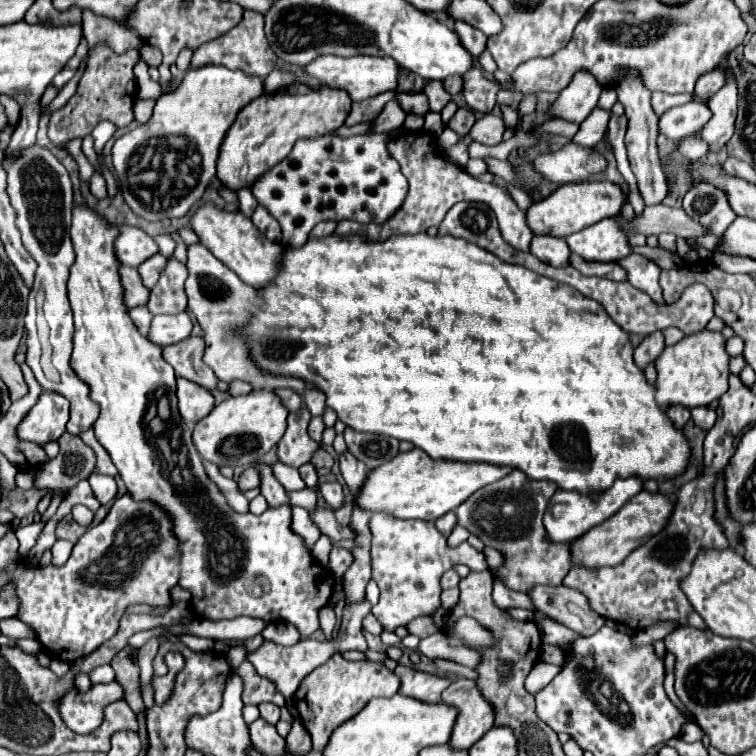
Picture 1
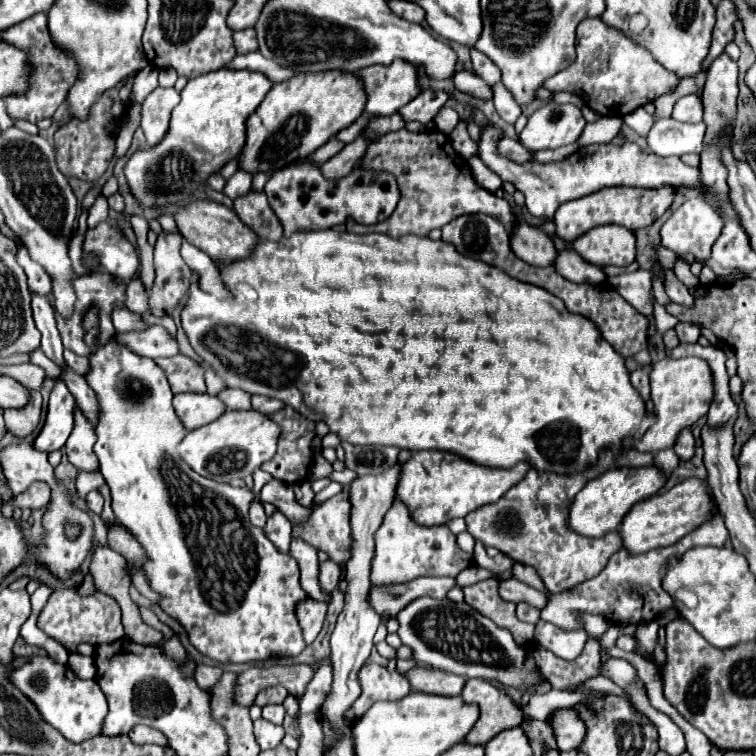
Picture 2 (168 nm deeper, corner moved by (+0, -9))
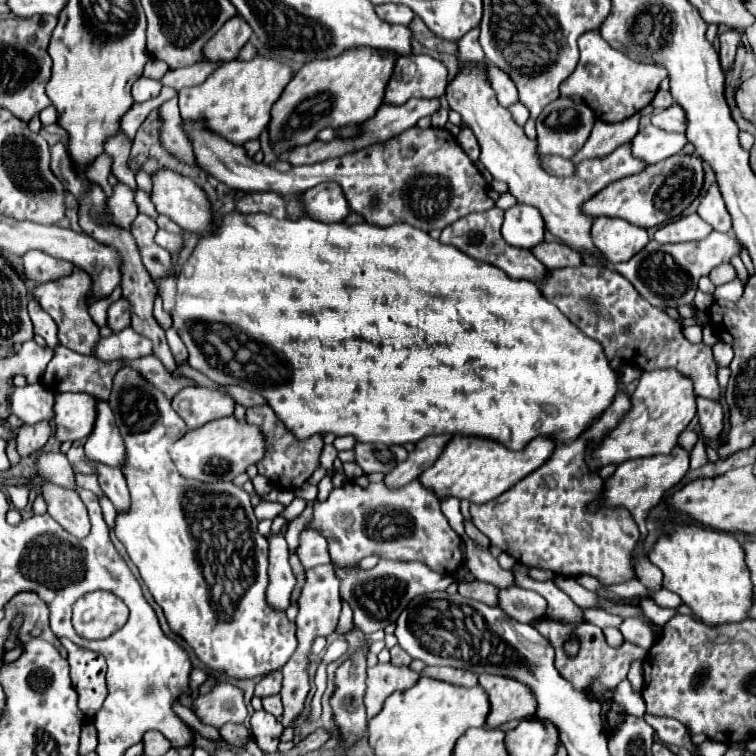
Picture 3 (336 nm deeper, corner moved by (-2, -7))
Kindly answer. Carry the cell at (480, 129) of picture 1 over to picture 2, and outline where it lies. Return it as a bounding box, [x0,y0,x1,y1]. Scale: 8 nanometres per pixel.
[496,136,532,164]

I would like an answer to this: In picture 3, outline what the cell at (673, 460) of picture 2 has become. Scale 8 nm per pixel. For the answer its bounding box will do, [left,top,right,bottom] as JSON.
[678,430,698,450]

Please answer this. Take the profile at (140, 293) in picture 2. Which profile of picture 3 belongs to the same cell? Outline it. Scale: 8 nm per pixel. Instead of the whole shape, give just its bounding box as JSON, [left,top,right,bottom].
[108,298,130,334]

